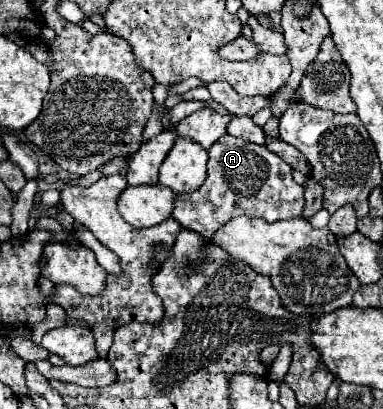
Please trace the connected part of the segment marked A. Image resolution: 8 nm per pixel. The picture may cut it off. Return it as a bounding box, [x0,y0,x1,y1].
[173,135,305,239]

